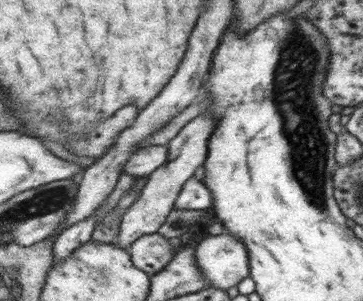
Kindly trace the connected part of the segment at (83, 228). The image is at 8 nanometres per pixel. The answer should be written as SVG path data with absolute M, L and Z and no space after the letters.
M100 208L96 209L95 213L85 220L79 221L57 235L53 243L54 262L61 262L84 242L92 240L98 215L100 215Z

